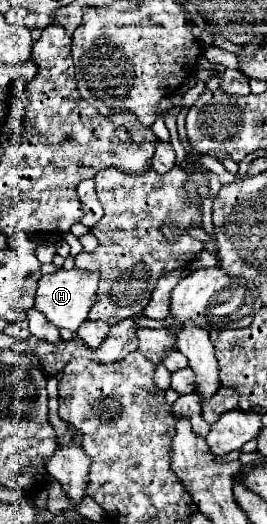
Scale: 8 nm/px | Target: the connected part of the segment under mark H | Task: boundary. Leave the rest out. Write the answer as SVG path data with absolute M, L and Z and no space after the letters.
M57 270L53 274L43 274L37 282L37 292L35 292L35 310L45 314L45 318L57 326L57 328L67 328L67 330L77 330L81 322L87 320L89 308L93 304L93 296L97 290L99 282L99 272L83 272L83 270Z

